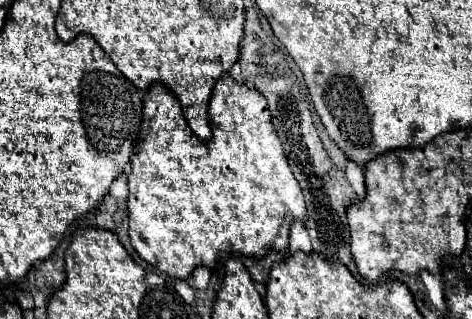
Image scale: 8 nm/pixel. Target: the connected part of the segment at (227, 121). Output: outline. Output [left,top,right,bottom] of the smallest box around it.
[130,74,306,280]

